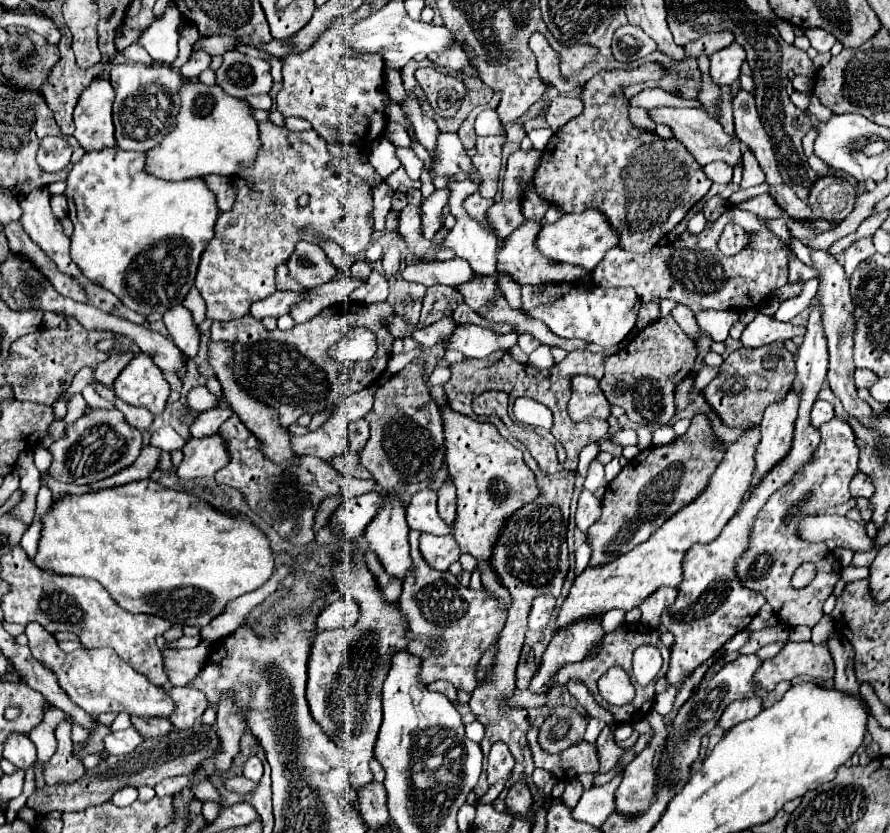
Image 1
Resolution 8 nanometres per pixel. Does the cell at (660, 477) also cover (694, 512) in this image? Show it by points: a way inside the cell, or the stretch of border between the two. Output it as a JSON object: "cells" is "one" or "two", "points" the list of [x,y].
{"cells":"two","points":[[656,530],[668,518],[676,514],[681,507],[687,506],[692,502],[704,490],[708,483],[709,475],[712,474]]}

